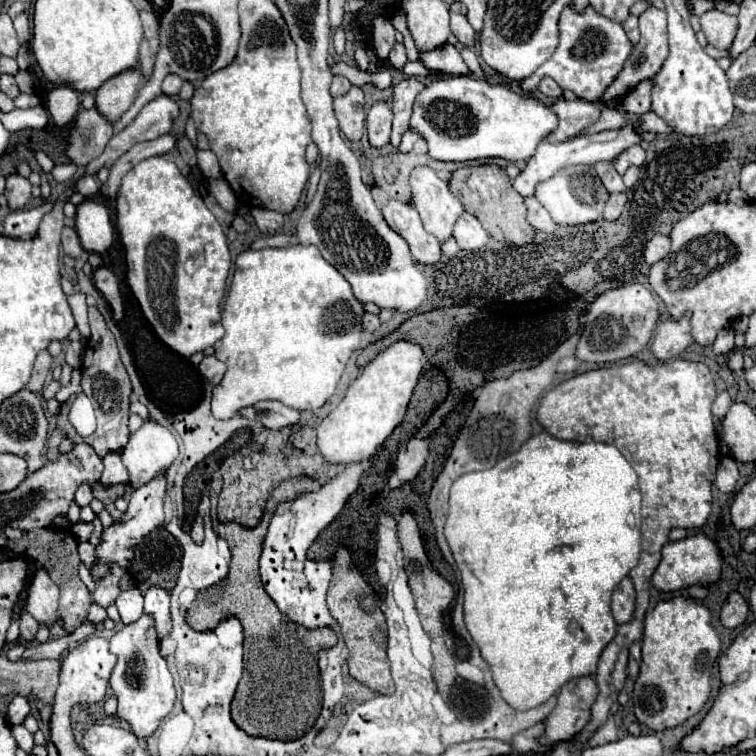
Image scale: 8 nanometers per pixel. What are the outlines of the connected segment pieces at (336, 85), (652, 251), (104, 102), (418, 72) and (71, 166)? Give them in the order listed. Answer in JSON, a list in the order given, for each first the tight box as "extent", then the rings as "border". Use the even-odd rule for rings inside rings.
[{"extent":[331,75,351,97],"border":[[[335,75],[333,77],[333,83],[331,83],[331,95],[333,97],[341,97],[341,95],[345,95],[349,91],[349,87],[351,87],[351,83],[345,77]]]},{"extent":[645,235,671,265],"border":[[[655,235],[647,245],[645,245],[645,263],[653,265],[661,261],[667,253],[671,251],[671,239],[667,235]]]},{"extent":[95,67,143,123],"border":[[[139,67],[127,69],[111,79],[107,79],[95,93],[97,103],[95,107],[113,123],[117,121],[129,107],[131,99],[137,97],[137,91],[143,83],[143,75]]]},{"extent":[403,61,439,77],"border":[[[409,61],[409,63],[403,67],[403,73],[405,73],[405,75],[413,75],[413,77],[427,77],[427,75],[433,75],[433,73],[439,75],[439,71],[427,69],[421,61],[415,61],[415,63]]]},{"extent":[51,162,78,182],"border":[[[69,162],[68,164],[60,164],[55,165],[52,169],[51,174],[57,182],[66,182],[74,178],[78,170],[78,166],[73,162]]]}]

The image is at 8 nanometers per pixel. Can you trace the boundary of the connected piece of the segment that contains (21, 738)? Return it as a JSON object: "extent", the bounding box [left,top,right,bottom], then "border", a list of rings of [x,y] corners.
{"extent":[11,725,33,753],"border":[[[11,725],[11,733],[13,733],[17,745],[19,745],[25,753],[31,753],[31,749],[33,749],[33,735],[31,735],[23,725]]]}

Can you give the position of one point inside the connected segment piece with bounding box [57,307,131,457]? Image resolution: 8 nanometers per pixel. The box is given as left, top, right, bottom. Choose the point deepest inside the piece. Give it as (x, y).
(105, 381)

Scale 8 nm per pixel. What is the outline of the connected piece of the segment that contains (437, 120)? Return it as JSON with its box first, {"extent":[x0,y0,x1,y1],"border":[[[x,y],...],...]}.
{"extent":[409,77,557,163],"border":[[[445,77],[433,81],[417,95],[413,117],[409,121],[409,131],[419,133],[427,141],[429,157],[437,161],[471,161],[487,157],[503,157],[511,163],[525,161],[533,155],[537,143],[553,131],[553,127],[557,127],[557,117],[547,103],[519,91],[515,93],[505,85],[489,85],[475,77]]]}

